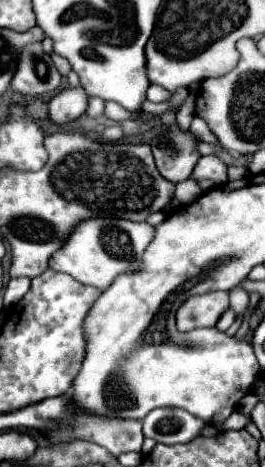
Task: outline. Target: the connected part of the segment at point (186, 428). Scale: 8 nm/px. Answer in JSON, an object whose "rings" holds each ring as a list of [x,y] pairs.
{"rings":[[[159,407],[143,419],[145,437],[165,445],[189,443],[201,433],[203,427],[205,423],[199,417],[193,417],[189,411],[175,407]]]}

